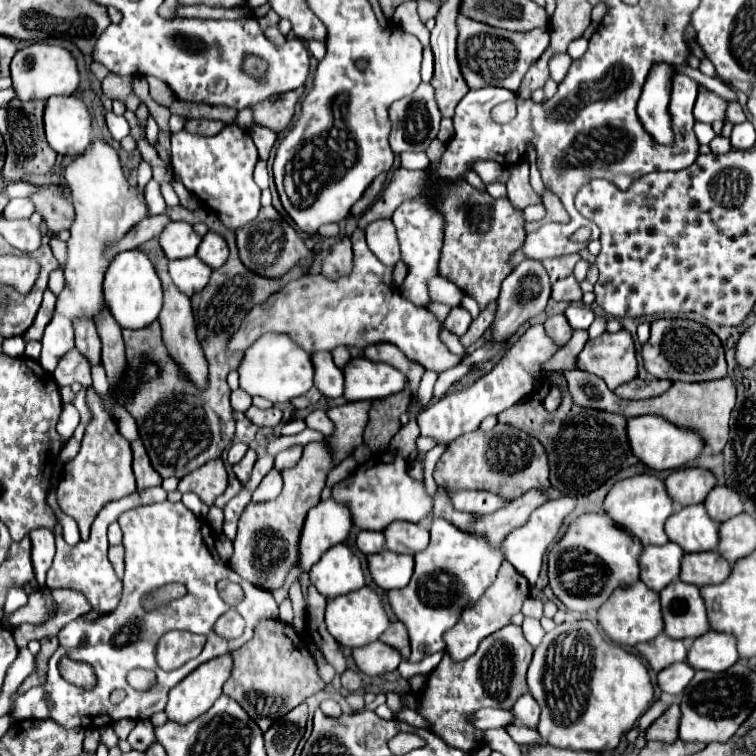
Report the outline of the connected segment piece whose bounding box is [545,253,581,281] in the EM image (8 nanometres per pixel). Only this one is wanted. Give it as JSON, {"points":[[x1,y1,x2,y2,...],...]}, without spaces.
{"points":[[575,253,575,255,567,255,567,257,559,257,559,259,545,261,545,269,547,269,551,281,563,279,563,277,571,275,571,273,573,273,573,267,575,267,575,263,577,263,579,259,581,259,581,257]]}

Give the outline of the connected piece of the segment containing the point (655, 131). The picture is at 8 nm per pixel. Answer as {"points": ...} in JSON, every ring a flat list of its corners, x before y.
{"points":[[655,65,643,85,643,93,637,103,637,115,643,129,659,145,673,145,675,141,669,115,671,73,673,69,669,65]]}

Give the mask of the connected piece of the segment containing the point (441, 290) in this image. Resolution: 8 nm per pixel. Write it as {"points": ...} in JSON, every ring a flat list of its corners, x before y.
{"points":[[437,277,435,281,431,281,431,299,433,301,455,307,461,303,461,297,463,297,463,291,459,291,459,287,453,285,451,281,447,281,443,277]]}

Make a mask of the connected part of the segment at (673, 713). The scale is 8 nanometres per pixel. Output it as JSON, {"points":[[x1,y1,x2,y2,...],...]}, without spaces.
{"points":[[675,701,659,719,651,723,651,727,645,733,647,739,673,743,679,737,679,719,681,719,681,709,679,709,679,703]]}

